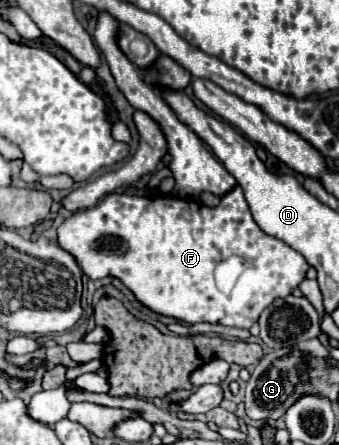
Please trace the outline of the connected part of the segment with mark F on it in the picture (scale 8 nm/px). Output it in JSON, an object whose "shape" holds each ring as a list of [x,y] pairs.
{"shape":[[[239,186],[233,188],[227,196],[223,196],[219,206],[215,206],[215,208],[203,206],[203,204],[199,204],[195,200],[179,200],[175,196],[151,196],[151,198],[147,198],[147,196],[109,194],[95,208],[79,210],[71,218],[67,218],[57,230],[57,242],[59,242],[59,246],[63,250],[67,250],[77,260],[77,264],[81,266],[81,270],[89,278],[97,280],[97,278],[105,278],[105,276],[115,276],[137,296],[137,300],[141,304],[145,304],[147,308],[151,308],[157,314],[163,314],[163,316],[169,316],[169,318],[175,318],[175,320],[183,320],[187,324],[197,324],[197,322],[211,322],[213,324],[213,322],[219,322],[219,324],[225,324],[225,326],[237,326],[237,328],[247,328],[249,330],[257,322],[263,308],[267,308],[267,304],[271,304],[271,300],[275,300],[275,296],[287,296],[287,294],[293,292],[293,288],[299,286],[299,282],[305,278],[305,272],[309,268],[307,260],[299,252],[295,252],[283,240],[265,234],[255,224],[255,220],[251,218],[249,206],[245,202],[243,190]]]}

